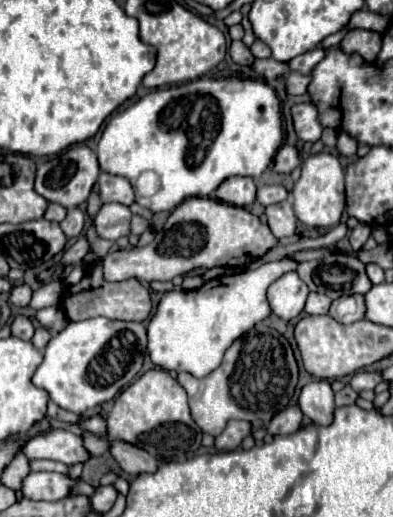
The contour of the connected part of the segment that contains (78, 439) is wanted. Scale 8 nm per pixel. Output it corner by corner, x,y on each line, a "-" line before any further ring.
50,430
46,436
34,436
22,452
30,460
58,460
66,466
74,466
78,462
86,462
90,458
90,452
84,448
82,436
72,434
68,430

